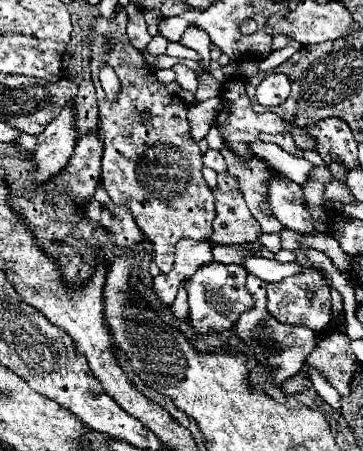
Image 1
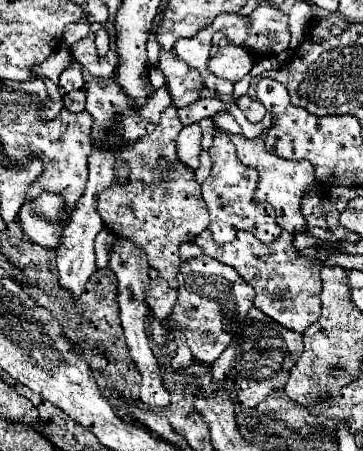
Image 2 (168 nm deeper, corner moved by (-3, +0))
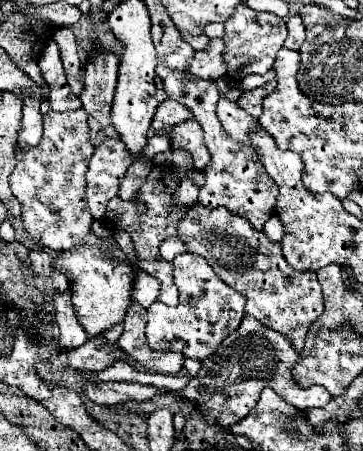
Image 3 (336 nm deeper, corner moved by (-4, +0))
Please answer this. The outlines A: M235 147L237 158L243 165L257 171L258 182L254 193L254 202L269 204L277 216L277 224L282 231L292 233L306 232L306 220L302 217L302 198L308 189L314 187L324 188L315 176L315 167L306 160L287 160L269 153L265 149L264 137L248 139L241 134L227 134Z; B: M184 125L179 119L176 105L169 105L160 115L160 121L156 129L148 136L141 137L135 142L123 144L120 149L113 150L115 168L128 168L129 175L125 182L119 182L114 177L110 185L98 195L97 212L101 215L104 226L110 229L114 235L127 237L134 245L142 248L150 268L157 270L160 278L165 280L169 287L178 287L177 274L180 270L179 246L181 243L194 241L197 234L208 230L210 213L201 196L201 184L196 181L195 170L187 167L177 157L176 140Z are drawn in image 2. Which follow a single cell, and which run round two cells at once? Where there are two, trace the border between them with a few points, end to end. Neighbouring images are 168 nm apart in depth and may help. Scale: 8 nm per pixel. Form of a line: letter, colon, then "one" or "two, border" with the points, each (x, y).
A: one
B: one

